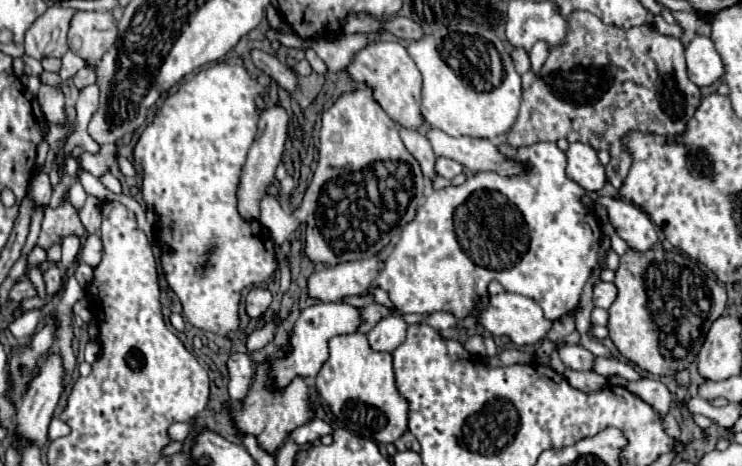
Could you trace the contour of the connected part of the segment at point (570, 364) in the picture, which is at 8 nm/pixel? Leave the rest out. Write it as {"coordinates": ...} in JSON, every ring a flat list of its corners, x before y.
{"coordinates":[[565,345,559,349,559,357,567,369,575,371,591,371,595,357,583,345]]}

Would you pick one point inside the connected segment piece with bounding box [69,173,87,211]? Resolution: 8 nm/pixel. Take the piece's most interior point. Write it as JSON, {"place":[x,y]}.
{"place":[77,196]}

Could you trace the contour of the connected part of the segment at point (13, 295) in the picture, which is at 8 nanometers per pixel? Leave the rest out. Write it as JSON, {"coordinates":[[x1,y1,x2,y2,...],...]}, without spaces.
{"coordinates":[[23,279,23,281,17,281,13,287,11,287,11,291,9,291,9,299,11,301,23,301,23,299,27,299,27,297,35,297,35,289,33,289,33,285,31,285,31,281,29,279]]}

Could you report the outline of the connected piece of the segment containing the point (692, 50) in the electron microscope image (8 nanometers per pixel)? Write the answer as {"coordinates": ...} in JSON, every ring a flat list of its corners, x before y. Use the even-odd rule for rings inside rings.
{"coordinates":[[693,37,685,49,687,73,697,87,707,87,723,75,723,63,709,37]]}

